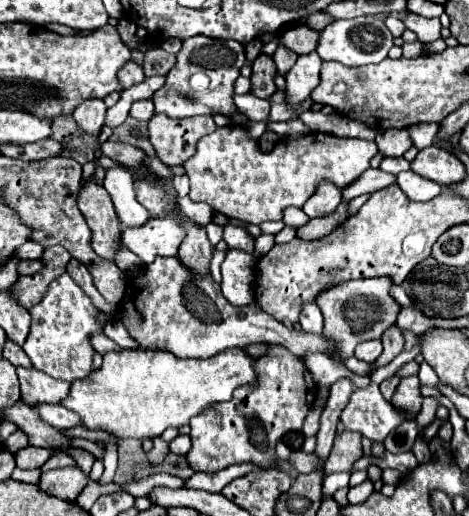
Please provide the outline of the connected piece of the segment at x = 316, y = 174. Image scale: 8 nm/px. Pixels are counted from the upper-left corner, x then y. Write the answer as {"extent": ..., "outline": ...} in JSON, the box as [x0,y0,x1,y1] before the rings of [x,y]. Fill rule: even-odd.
{"extent":[184,124,376,224],"outline":[[[228,124],[198,140],[196,154],[186,160],[184,170],[190,178],[188,196],[194,202],[206,202],[214,212],[234,220],[260,224],[280,220],[286,206],[304,206],[322,178],[332,180],[338,188],[348,186],[370,166],[370,158],[376,154],[374,140],[334,138],[324,132],[310,132],[298,140],[286,138],[270,152],[262,152],[246,126]]]}

